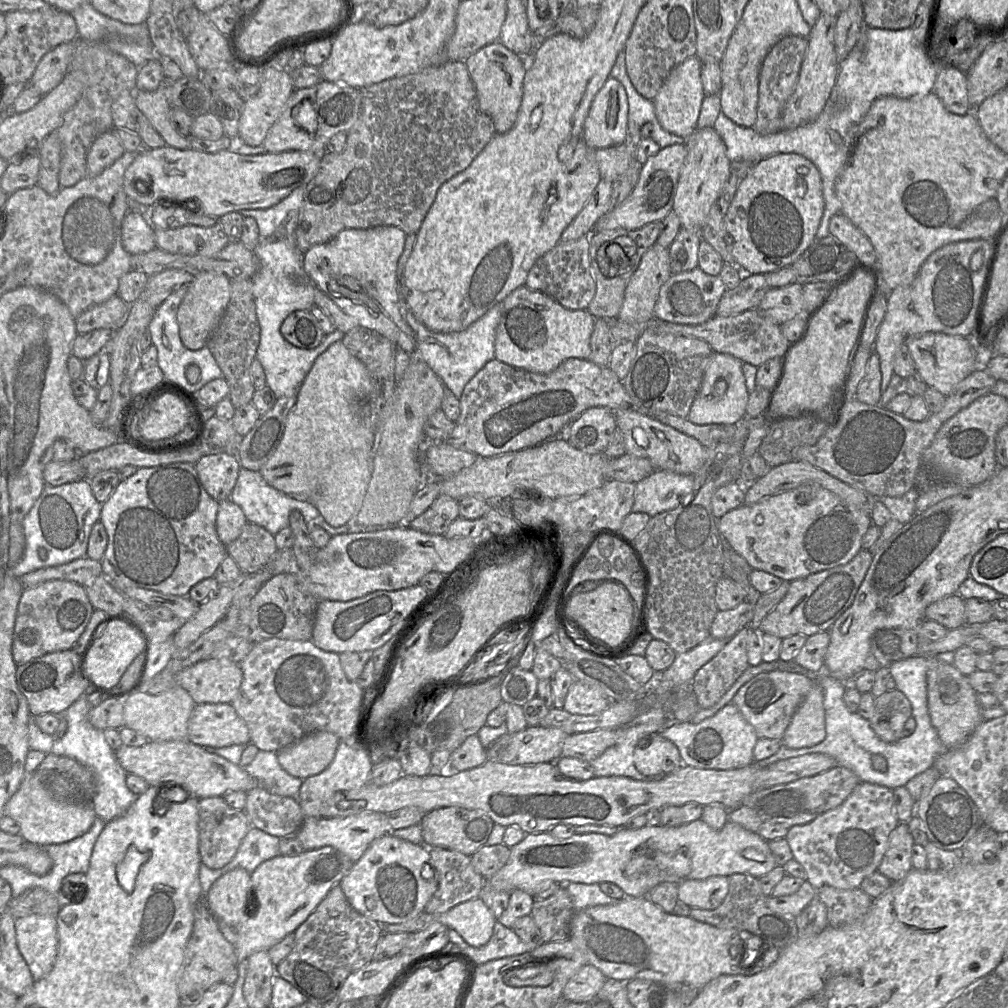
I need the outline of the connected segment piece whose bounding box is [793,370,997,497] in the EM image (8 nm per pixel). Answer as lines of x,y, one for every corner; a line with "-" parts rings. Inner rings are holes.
986,370
972,372
946,396
941,410
924,421
909,420
885,407
862,403
855,397
843,398
837,422
828,427
816,444
795,448
793,460
806,461
874,497
903,496
914,487
923,453
941,426
980,396
992,393
996,382

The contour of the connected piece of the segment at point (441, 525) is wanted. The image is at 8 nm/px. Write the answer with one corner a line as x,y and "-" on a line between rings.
440,494
424,513
409,522
409,527
428,534
444,535
458,517
459,501

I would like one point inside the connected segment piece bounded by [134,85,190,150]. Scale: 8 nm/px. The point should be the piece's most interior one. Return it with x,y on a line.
154,105

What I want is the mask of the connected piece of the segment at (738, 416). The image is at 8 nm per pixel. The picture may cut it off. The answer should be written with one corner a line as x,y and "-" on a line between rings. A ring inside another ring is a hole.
713,352
705,370
700,389
691,405
687,419
696,425
737,424
746,416
749,399
743,362
736,357

